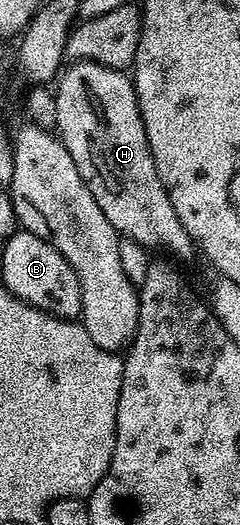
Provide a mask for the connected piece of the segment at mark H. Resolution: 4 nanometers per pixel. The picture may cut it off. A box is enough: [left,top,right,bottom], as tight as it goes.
[54,62,196,258]

